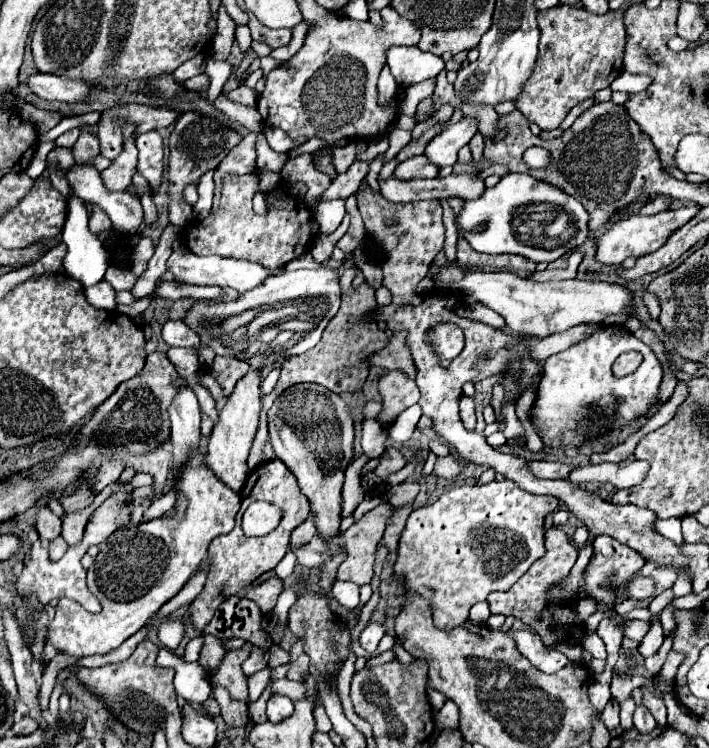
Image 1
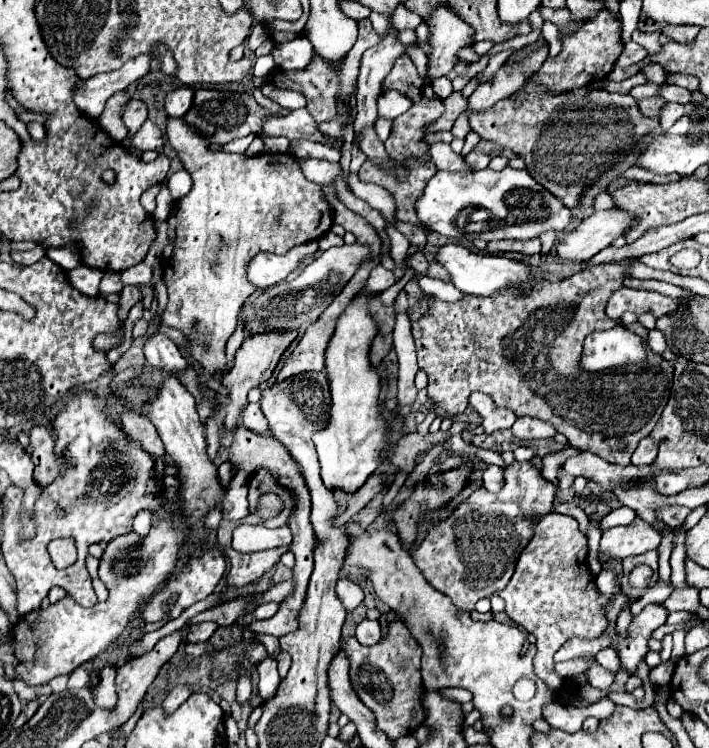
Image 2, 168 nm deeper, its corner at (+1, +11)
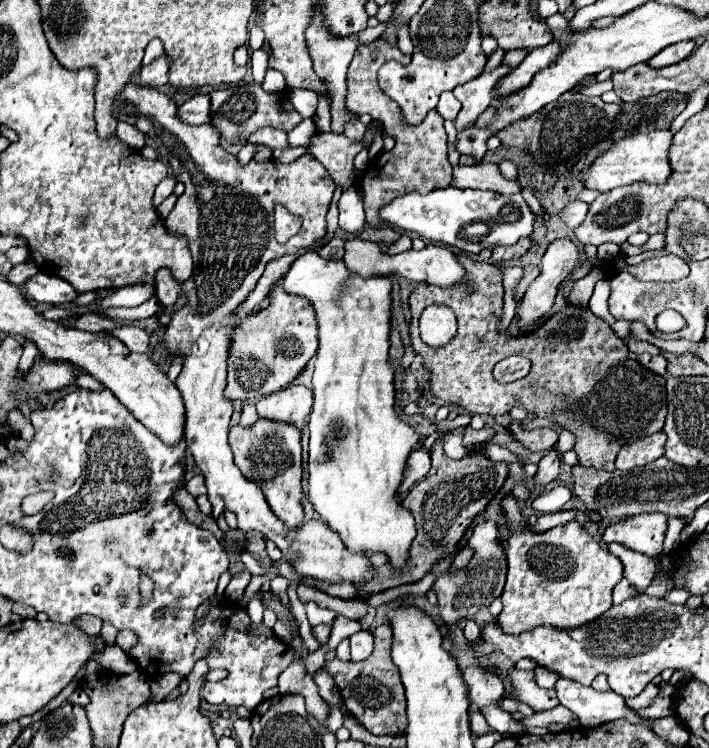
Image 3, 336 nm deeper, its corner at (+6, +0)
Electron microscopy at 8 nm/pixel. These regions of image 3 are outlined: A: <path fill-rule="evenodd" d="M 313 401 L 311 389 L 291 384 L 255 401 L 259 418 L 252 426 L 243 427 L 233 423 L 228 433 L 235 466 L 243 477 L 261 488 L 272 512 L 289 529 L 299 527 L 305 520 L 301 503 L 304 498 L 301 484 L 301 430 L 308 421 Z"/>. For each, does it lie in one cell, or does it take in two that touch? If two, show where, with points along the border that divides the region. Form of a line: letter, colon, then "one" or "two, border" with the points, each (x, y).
A: two, border (259, 418), (290, 422), (300, 431)

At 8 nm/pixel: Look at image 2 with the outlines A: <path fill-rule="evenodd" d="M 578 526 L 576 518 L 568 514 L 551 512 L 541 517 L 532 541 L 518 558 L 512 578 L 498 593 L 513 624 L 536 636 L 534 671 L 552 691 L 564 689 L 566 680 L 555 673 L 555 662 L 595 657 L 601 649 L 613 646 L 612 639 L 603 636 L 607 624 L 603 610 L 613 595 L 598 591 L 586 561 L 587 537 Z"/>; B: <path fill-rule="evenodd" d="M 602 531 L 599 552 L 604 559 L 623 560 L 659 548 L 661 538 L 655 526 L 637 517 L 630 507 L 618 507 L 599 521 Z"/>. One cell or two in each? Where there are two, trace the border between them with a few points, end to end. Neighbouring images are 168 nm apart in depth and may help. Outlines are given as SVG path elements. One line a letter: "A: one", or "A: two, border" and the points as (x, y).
A: two, border (602, 636), (591, 639), (571, 636), (553, 654), (552, 658), (555, 661)
B: two, border (637, 517), (628, 523), (606, 528), (602, 532)

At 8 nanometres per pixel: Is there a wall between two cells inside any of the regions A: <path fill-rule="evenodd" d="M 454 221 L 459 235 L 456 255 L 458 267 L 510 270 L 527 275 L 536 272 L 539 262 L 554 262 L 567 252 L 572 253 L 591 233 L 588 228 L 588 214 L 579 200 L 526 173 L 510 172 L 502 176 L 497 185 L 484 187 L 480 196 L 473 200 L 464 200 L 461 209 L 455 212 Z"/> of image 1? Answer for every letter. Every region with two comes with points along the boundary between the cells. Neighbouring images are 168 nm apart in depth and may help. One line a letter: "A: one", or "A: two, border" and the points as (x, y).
A: two, border (459, 238), (463, 238), (479, 252), (491, 254), (514, 253), (527, 257), (536, 263)

